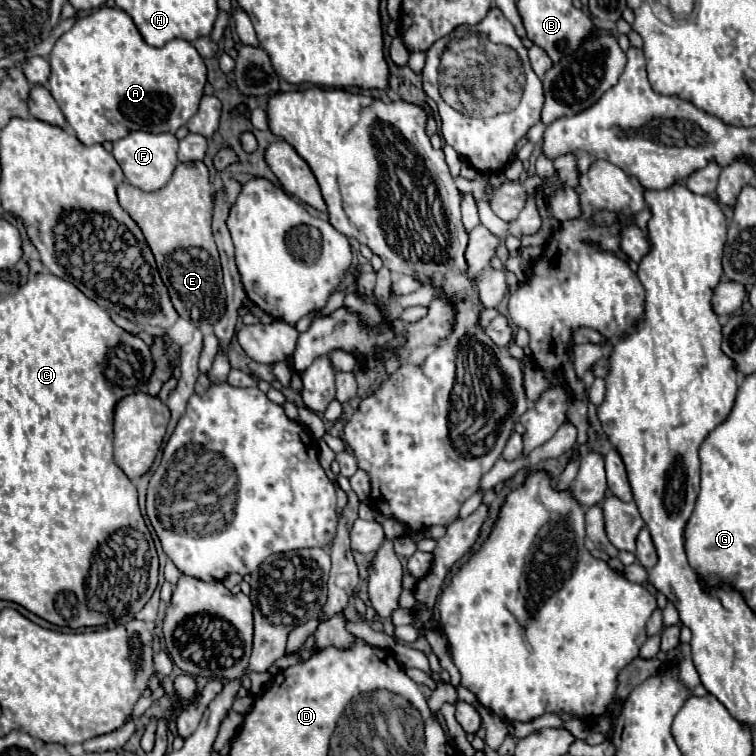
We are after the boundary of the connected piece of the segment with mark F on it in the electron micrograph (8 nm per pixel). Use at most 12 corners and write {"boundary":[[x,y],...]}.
{"boundary":[[135,131],[113,143],[133,187],[163,189],[179,163],[173,133]]}

